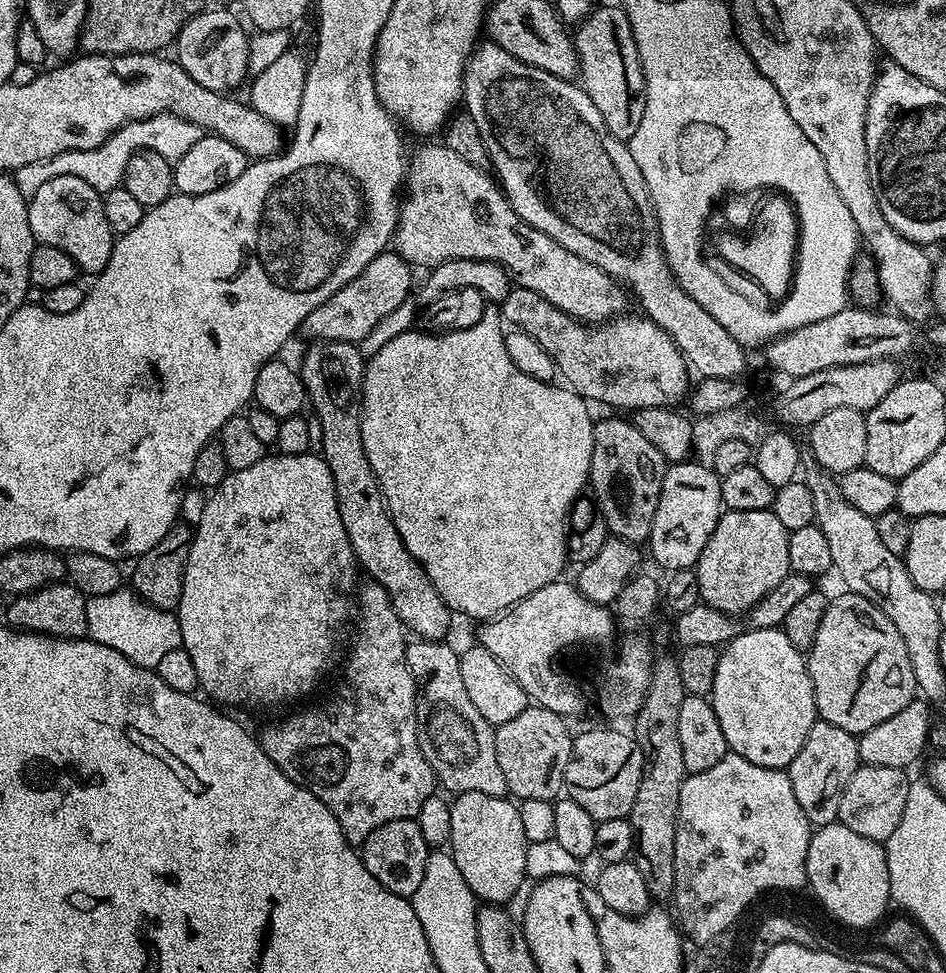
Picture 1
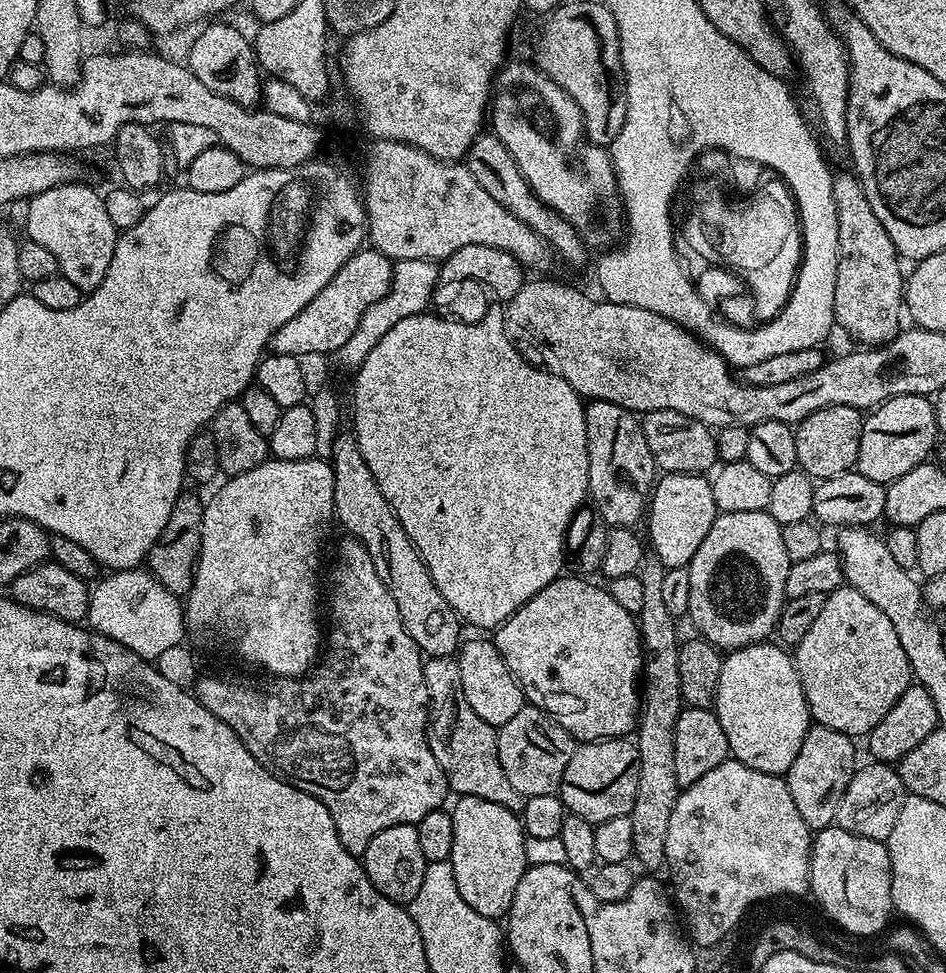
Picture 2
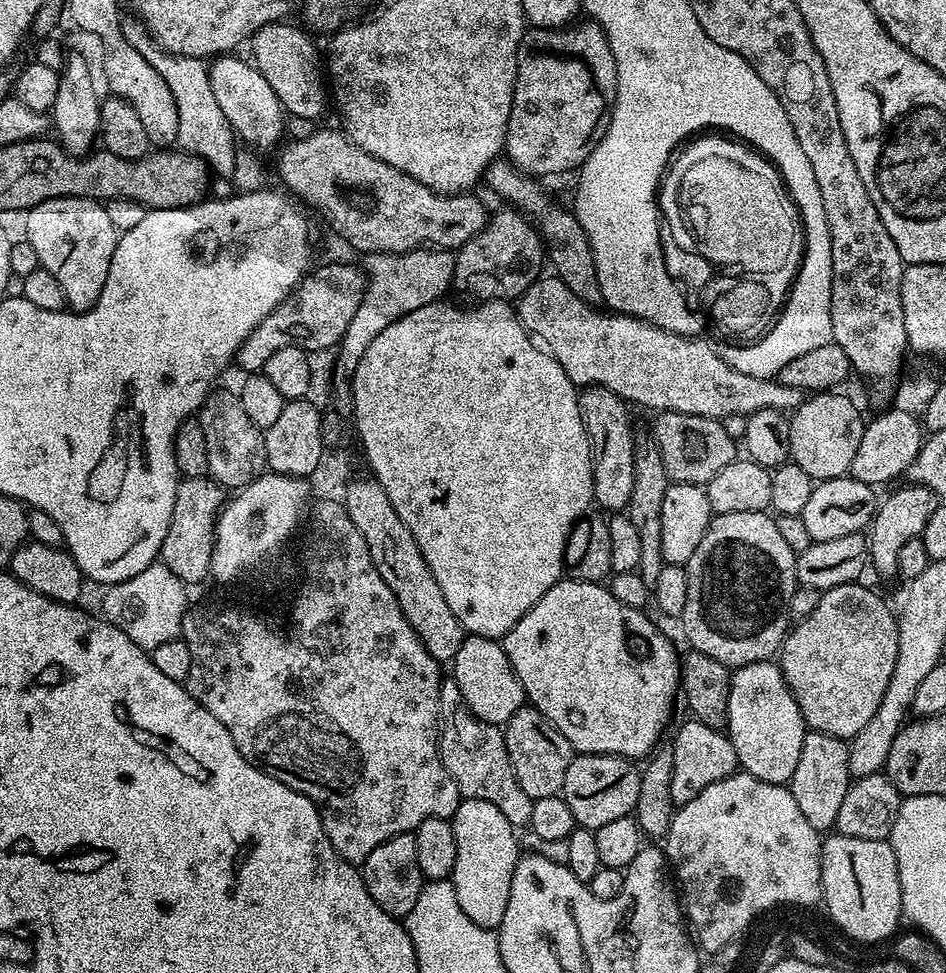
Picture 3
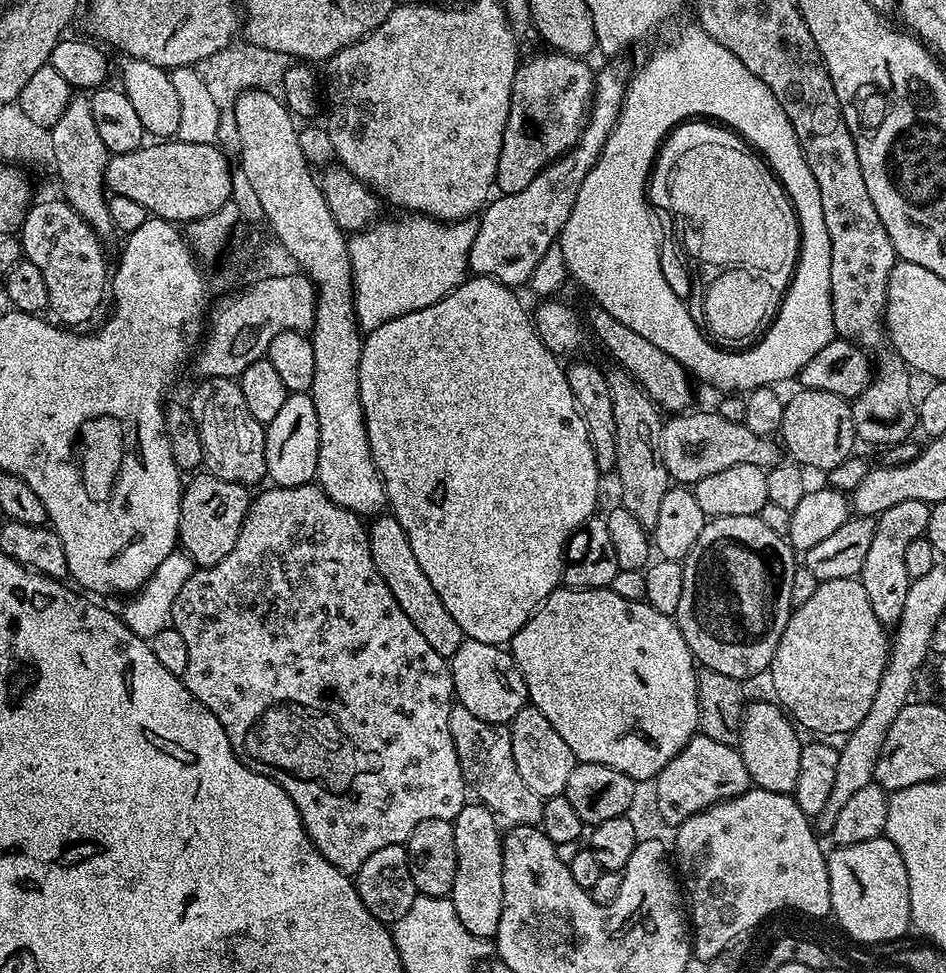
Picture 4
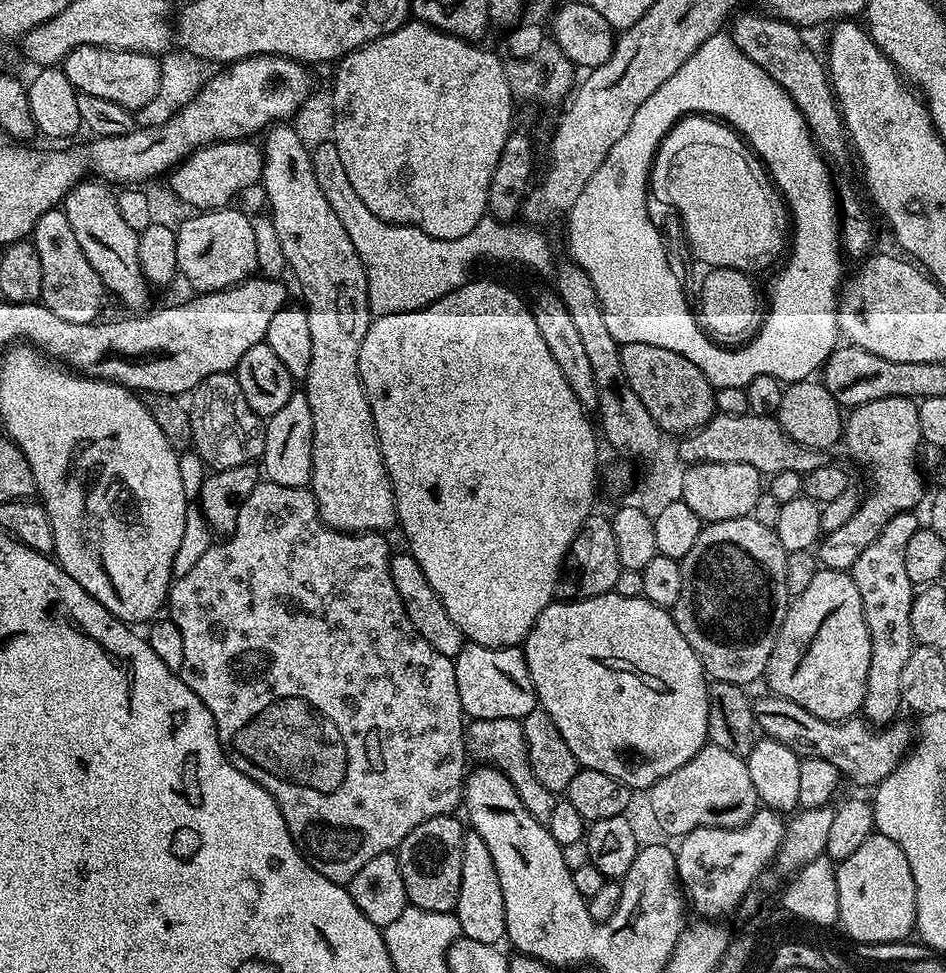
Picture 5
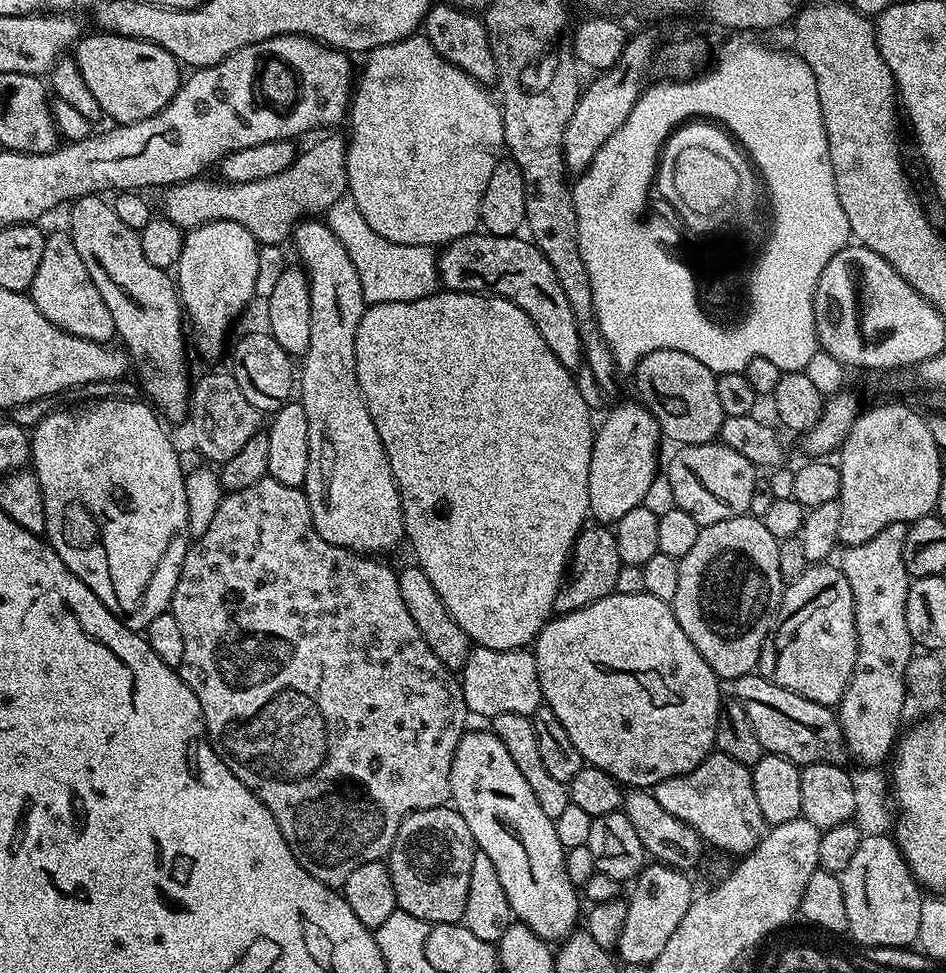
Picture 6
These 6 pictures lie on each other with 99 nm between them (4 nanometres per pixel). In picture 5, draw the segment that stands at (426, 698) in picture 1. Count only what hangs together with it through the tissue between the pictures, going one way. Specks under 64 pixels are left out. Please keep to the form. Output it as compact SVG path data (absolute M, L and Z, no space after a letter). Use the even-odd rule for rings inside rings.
M514 718L469 719L464 730L464 742L469 757L477 756L480 759L477 761L497 768L512 783L518 798L522 798L522 806L526 806L526 810L530 810L536 820L548 821L558 796L557 793L546 790L546 786L538 782L534 770L530 768L530 754L526 750L526 734L521 721Z

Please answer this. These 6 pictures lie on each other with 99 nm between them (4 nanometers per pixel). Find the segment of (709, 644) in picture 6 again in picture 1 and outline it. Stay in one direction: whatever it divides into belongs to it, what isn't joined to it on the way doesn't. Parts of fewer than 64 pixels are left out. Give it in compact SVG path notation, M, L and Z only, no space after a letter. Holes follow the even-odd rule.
M770 510L725 511L694 569L701 601L728 616L750 611L788 576L788 533Z

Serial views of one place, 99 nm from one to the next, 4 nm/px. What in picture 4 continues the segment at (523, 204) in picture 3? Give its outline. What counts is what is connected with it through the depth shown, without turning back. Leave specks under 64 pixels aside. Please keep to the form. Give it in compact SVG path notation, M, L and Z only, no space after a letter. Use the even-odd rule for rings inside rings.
M593 303L591 307L588 320L586 316L591 335L593 332L604 343L605 350L612 352L613 358L616 359L613 361L634 377L646 395L668 414L680 414L691 409L693 381L688 369L679 364L673 356L666 354L666 350L658 350L654 342L642 338L642 334L634 334L630 326L622 326L622 322L618 322L614 314L610 314L602 305Z

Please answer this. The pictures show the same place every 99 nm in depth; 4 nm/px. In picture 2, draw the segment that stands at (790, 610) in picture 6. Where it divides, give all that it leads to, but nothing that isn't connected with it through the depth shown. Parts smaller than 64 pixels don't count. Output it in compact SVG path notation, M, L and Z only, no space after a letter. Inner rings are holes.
M841 586L825 596L818 619L810 625L802 642L794 646L794 663L808 703L809 717L815 723L853 738L867 737L874 726L890 714L894 702L902 698L914 680L912 664L906 658L906 650L902 650L902 642L898 642L898 630L894 630L890 618L886 618L866 594L851 586Z

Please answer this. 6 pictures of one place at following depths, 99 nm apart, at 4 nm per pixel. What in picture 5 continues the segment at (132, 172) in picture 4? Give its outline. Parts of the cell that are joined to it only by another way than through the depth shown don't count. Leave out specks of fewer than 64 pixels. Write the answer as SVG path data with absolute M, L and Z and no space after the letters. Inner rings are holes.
M251 139L222 140L214 144L205 144L180 161L167 177L172 192L192 210L211 210L226 208L239 192L261 183L264 175L264 154L259 143Z

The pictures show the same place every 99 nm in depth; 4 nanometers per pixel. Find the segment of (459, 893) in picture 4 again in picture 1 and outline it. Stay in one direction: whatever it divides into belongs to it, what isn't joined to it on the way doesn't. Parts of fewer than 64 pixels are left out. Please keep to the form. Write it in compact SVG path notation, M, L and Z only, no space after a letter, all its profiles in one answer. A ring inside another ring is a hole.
M477 792L459 793L451 801L450 810L450 851L458 870L462 870L462 878L466 878L466 886L473 897L476 896L484 904L507 905L507 900L516 896L516 891L523 886L528 876L526 870L526 850L528 839L522 834L522 818L518 818L518 807L511 799Z

